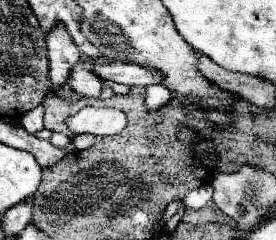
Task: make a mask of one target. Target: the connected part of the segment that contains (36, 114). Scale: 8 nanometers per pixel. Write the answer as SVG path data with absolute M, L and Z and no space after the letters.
M37 106L31 112L25 112L23 118L21 118L21 126L29 134L35 134L37 130L41 130L43 128L43 106Z

